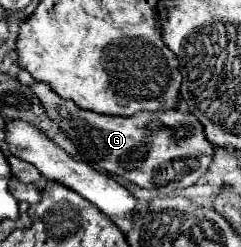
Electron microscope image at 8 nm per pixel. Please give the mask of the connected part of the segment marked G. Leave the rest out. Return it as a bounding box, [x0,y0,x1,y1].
[17,70,215,188]

